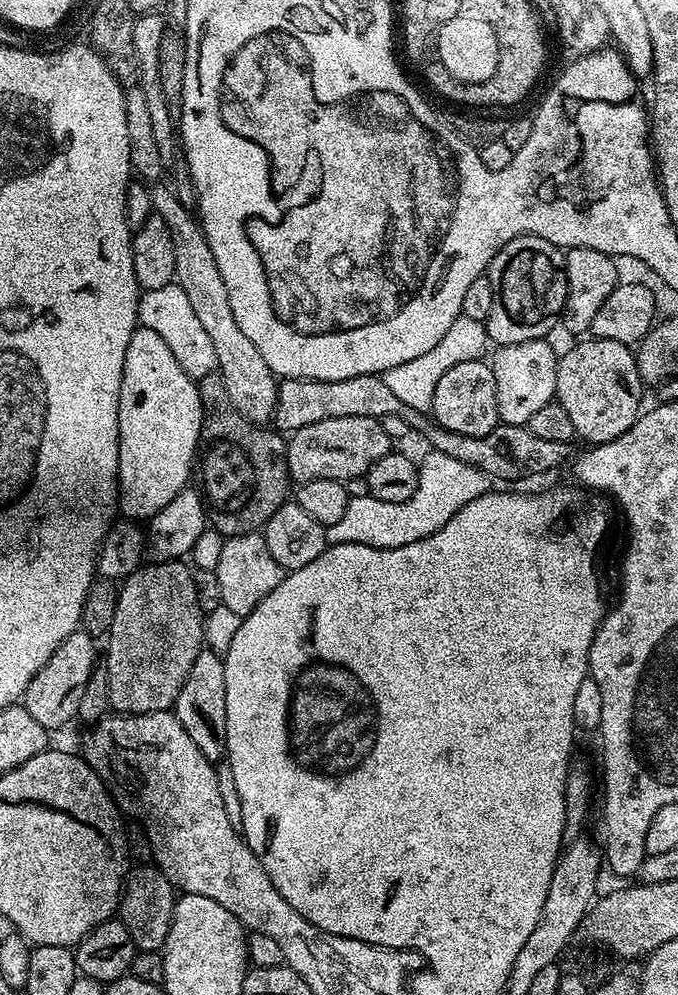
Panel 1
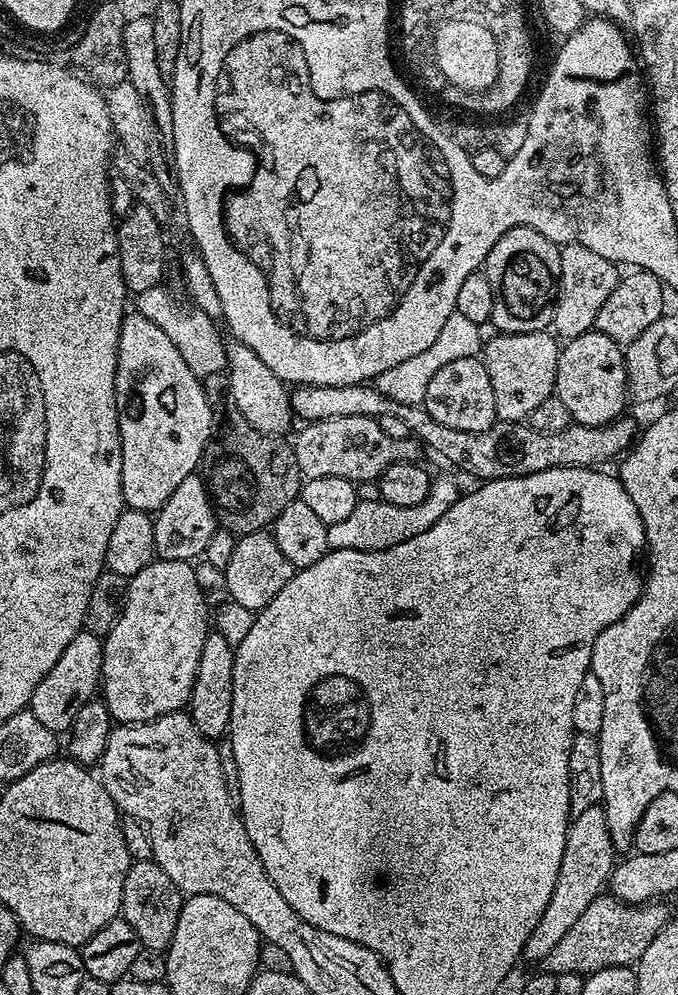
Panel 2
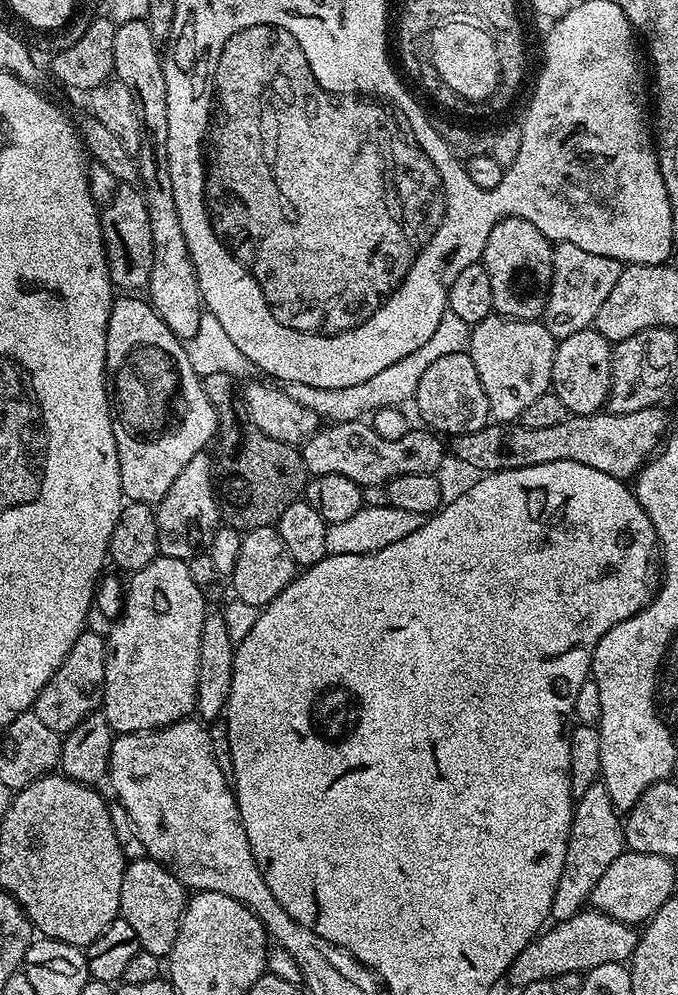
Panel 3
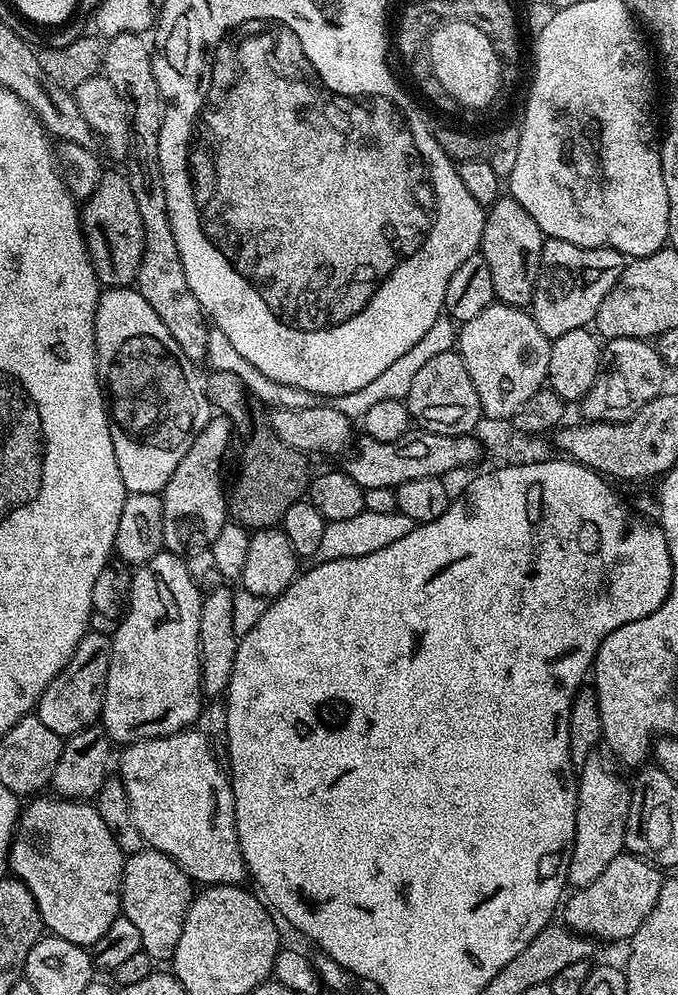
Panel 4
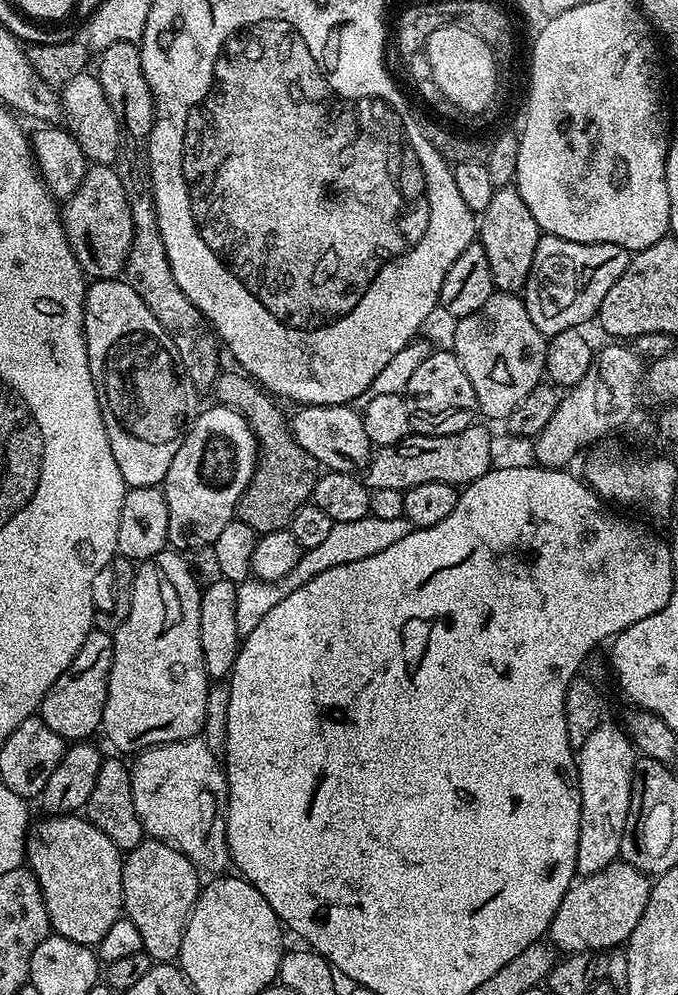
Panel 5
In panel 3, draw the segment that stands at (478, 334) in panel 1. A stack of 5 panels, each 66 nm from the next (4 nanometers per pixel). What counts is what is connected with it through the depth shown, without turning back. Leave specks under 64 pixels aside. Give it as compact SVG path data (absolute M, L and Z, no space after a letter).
M446 311L442 314L442 322L438 322L434 335L423 346L418 346L418 350L406 354L406 358L398 358L398 362L384 367L380 373L366 378L366 382L358 382L354 386L345 388L319 388L309 386L306 382L286 380L283 381L282 387L287 397L298 402L298 406L306 406L306 410L314 410L314 414L318 414L321 421L359 420L380 408L407 405L407 400L409 403L415 397L422 373L432 363L438 362L438 358L443 358L446 354L458 354L467 349L469 331L470 326L466 322L462 322L462 318L458 318L458 314Z

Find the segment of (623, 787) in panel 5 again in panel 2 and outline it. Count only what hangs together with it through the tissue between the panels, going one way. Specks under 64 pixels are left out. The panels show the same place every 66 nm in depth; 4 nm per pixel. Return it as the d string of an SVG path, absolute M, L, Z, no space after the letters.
M603 807L582 810L582 814L571 817L566 834L566 850L562 850L562 866L558 866L558 882L554 882L554 894L550 894L550 902L546 910L542 910L542 918L538 926L534 926L534 934L526 938L525 961L544 961L546 954L550 954L559 939L569 932L570 926L578 922L586 906L590 906L590 902L594 902L594 898L605 891L617 860L618 853L610 842L610 826L606 826Z

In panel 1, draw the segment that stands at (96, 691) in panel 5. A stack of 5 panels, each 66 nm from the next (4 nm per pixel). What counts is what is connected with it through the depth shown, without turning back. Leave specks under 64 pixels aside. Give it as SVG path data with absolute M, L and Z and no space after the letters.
M83 630L72 632L70 638L66 638L66 642L62 642L62 646L58 646L58 650L54 650L54 654L50 654L50 662L46 662L46 666L42 666L42 670L38 670L38 674L34 674L34 678L30 678L30 686L26 686L22 703L26 710L30 710L30 715L37 722L42 722L44 728L49 730L64 728L71 720L75 721L77 719L78 702L82 702L82 694L86 690L86 682L90 682L90 674L98 667L96 644L97 641L89 632Z

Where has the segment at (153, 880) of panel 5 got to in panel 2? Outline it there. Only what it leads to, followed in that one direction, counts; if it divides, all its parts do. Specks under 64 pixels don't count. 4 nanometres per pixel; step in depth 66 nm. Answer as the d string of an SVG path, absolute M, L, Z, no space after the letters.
M138 860L128 867L126 882L122 886L122 919L134 926L141 945L155 952L164 952L174 938L178 926L178 914L184 905L185 897L180 888L170 882L170 874L162 870L155 860Z

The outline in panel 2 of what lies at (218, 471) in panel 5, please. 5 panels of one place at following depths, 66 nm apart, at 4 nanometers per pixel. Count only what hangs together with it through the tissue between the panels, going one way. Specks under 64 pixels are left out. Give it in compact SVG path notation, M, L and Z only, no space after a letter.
M193 474L182 478L178 490L170 494L170 498L155 513L152 525L154 526L154 546L156 556L161 560L195 561L203 557L206 546L218 527L216 512L212 509L212 497L208 494L207 483L199 480L199 475Z

